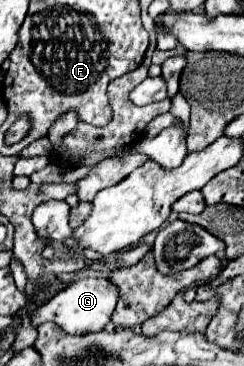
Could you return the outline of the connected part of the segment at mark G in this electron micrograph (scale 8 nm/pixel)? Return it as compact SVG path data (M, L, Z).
M86 277L70 283L66 289L58 291L48 303L38 305L36 301L30 301L26 305L32 327L38 327L46 321L52 321L60 325L70 335L82 335L82 333L98 333L104 331L106 323L112 319L112 313L118 305L118 287L108 277Z

